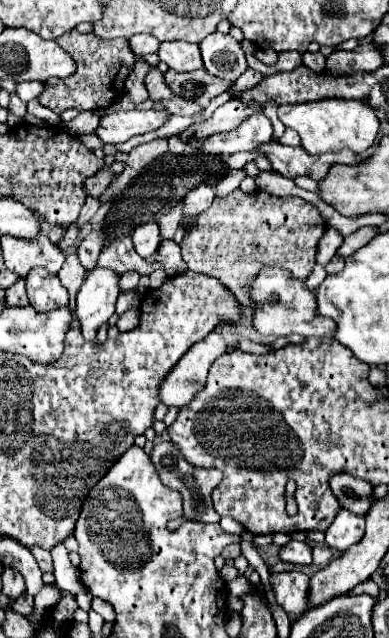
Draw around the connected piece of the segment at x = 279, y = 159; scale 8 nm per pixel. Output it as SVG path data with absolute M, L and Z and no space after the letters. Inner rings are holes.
M269 141L261 145L259 151L267 155L275 171L279 171L283 177L289 177L289 179L305 175L315 181L321 181L323 175L327 175L327 171L337 163L359 165L365 161L361 155L351 151L337 151L337 153L329 151L323 155L309 155L301 147L285 147L277 141Z

